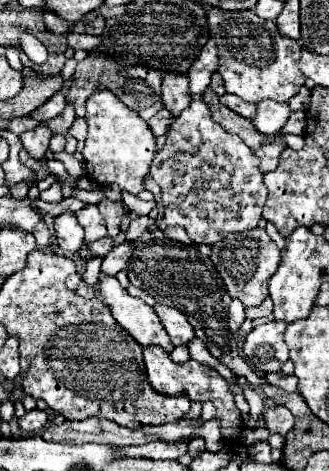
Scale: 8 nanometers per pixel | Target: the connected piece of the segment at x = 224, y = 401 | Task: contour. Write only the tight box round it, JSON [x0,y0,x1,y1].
[144,345,242,445]

